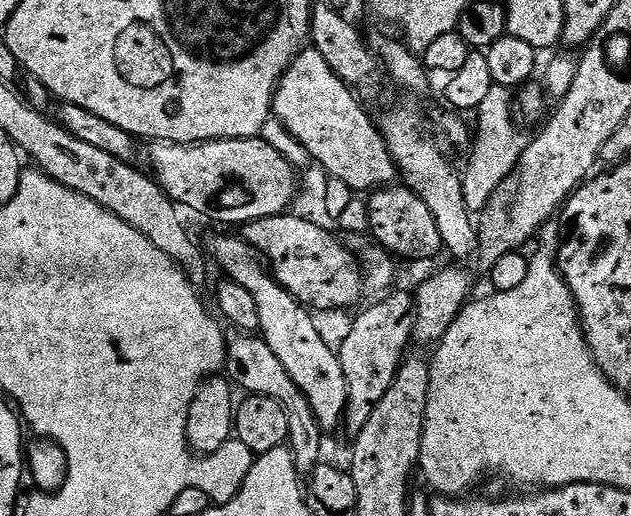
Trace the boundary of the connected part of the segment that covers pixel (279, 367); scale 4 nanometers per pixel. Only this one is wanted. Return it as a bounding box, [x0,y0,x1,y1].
[225,332,325,476]

